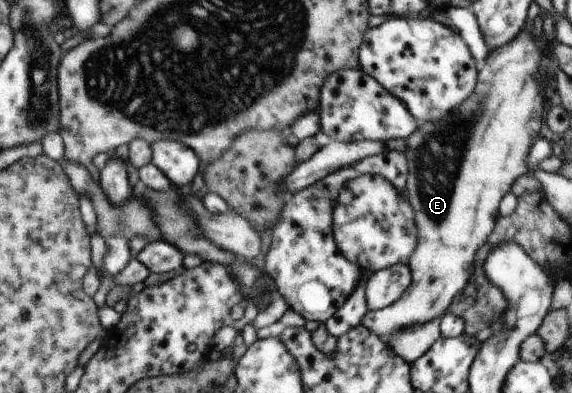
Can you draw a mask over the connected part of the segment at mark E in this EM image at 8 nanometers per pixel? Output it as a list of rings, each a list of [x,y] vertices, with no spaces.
[[[530,29],[519,30],[518,34],[502,46],[499,46],[494,51],[490,51],[486,58],[481,63],[481,69],[479,70],[479,82],[472,91],[470,98],[464,100],[459,104],[454,111],[450,111],[447,115],[444,115],[442,119],[435,121],[428,121],[422,123],[419,129],[416,129],[411,135],[408,135],[405,140],[407,144],[405,157],[407,160],[407,177],[405,180],[405,194],[404,198],[411,204],[412,210],[415,212],[415,228],[418,230],[418,242],[416,248],[412,251],[410,260],[407,262],[407,267],[411,271],[411,284],[407,290],[403,292],[398,300],[394,303],[384,307],[378,311],[367,311],[367,314],[363,316],[361,325],[367,328],[373,335],[379,336],[380,339],[388,338],[390,335],[394,335],[396,331],[399,331],[404,327],[411,327],[414,323],[426,323],[430,319],[440,318],[444,315],[446,306],[450,306],[452,300],[456,299],[463,292],[463,288],[470,282],[470,278],[473,271],[474,255],[476,250],[486,242],[486,238],[489,238],[491,232],[494,230],[494,218],[498,214],[498,202],[500,198],[510,190],[512,182],[529,172],[527,165],[527,154],[529,148],[534,142],[534,138],[538,136],[538,130],[540,130],[540,118],[542,118],[542,88],[540,83],[544,83],[542,80],[542,74],[540,74],[540,80],[534,76],[540,66],[540,60],[542,60],[543,44],[540,44],[540,39],[536,35],[530,33]]]

